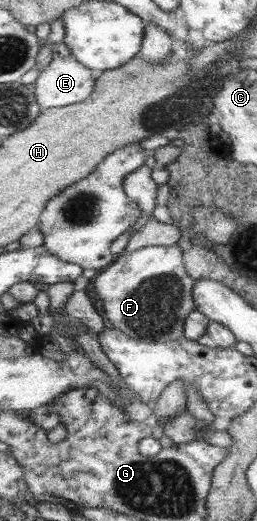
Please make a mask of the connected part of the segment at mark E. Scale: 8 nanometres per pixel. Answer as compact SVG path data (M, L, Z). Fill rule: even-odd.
M65 42L54 44L52 60L47 67L42 68L40 75L34 82L37 86L35 90L37 101L45 109L62 108L63 106L83 103L95 91L98 74L96 70L82 64L72 54L71 48L68 48Z

